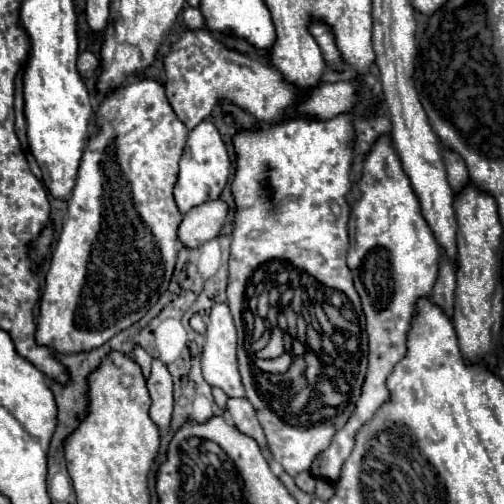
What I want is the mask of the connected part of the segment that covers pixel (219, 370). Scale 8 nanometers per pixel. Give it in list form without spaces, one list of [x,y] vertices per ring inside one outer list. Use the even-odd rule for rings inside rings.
[[[218,303],[212,307],[212,313],[208,317],[208,331],[206,331],[206,345],[202,353],[202,375],[212,387],[220,387],[228,397],[244,397],[244,387],[238,373],[238,361],[236,361],[236,327],[230,315],[228,305]]]

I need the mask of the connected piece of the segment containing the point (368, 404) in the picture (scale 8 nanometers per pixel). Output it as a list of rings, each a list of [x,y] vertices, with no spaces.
[[[380,137],[368,153],[358,187],[362,197],[352,209],[352,219],[348,221],[348,267],[366,315],[366,333],[370,339],[368,371],[362,385],[362,395],[356,401],[350,419],[340,431],[336,431],[332,443],[314,459],[310,467],[310,473],[316,479],[326,479],[332,483],[338,481],[342,463],[354,449],[360,427],[374,417],[382,403],[390,401],[386,379],[390,377],[390,371],[394,371],[394,365],[406,355],[406,339],[416,315],[416,303],[432,295],[440,269],[440,247],[420,213],[418,197],[412,191],[410,179],[400,165],[390,137]]]

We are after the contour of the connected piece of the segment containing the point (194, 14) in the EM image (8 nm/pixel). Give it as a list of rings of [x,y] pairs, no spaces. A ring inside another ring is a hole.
[[[184,7],[182,19],[188,25],[188,29],[200,29],[200,27],[204,27],[204,17],[202,17],[200,9],[196,9],[196,7]]]

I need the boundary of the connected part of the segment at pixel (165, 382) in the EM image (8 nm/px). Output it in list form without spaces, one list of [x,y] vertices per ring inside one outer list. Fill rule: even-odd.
[[[160,359],[152,361],[148,391],[152,397],[150,419],[158,425],[160,431],[168,431],[170,421],[172,421],[172,403],[174,403],[172,401],[172,377]]]

